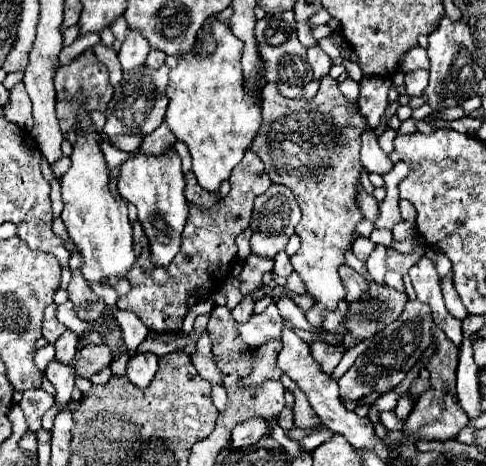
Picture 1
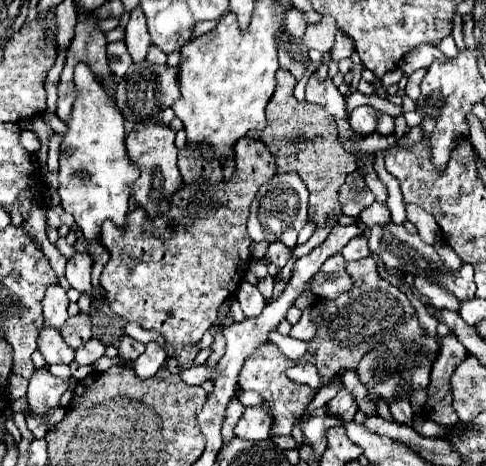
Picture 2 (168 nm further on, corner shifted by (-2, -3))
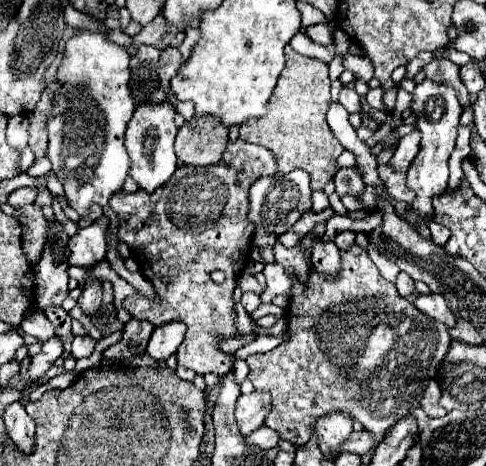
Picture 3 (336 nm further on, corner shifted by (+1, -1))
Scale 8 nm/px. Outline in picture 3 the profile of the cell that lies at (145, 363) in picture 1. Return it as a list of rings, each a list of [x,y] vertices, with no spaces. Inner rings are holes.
[[[171,321],[167,325],[157,327],[147,345],[147,353],[157,361],[167,359],[169,355],[175,353],[175,349],[179,349],[179,345],[185,337],[185,331],[187,331],[187,327],[179,321]]]

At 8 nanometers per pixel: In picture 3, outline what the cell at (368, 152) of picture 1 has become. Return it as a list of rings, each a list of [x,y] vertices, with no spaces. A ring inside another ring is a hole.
[[[341,89],[341,93],[339,93],[339,103],[341,103],[349,113],[357,113],[357,111],[361,109],[359,95],[357,95],[357,91],[353,91],[353,89]]]

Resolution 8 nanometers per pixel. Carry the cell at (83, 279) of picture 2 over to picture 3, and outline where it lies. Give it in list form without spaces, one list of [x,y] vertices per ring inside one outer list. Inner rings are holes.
[[[99,217],[95,223],[79,229],[69,239],[71,265],[89,267],[89,265],[95,265],[95,263],[103,261],[103,257],[107,253],[107,243],[105,243],[107,227],[109,227],[109,219]]]

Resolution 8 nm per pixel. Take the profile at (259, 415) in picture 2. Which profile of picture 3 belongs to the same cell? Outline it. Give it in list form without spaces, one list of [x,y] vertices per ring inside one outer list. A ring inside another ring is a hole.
[[[253,391],[249,395],[241,395],[235,405],[235,419],[243,435],[253,433],[265,423],[265,417],[271,411],[271,397],[267,391]]]

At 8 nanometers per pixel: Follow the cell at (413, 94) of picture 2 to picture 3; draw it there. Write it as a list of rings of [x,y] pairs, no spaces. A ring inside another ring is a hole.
[[[433,59],[429,65],[425,65],[423,71],[425,71],[427,79],[455,87],[459,93],[459,103],[469,105],[469,93],[467,93],[463,81],[459,79],[459,67],[455,63],[447,61],[447,59]]]

